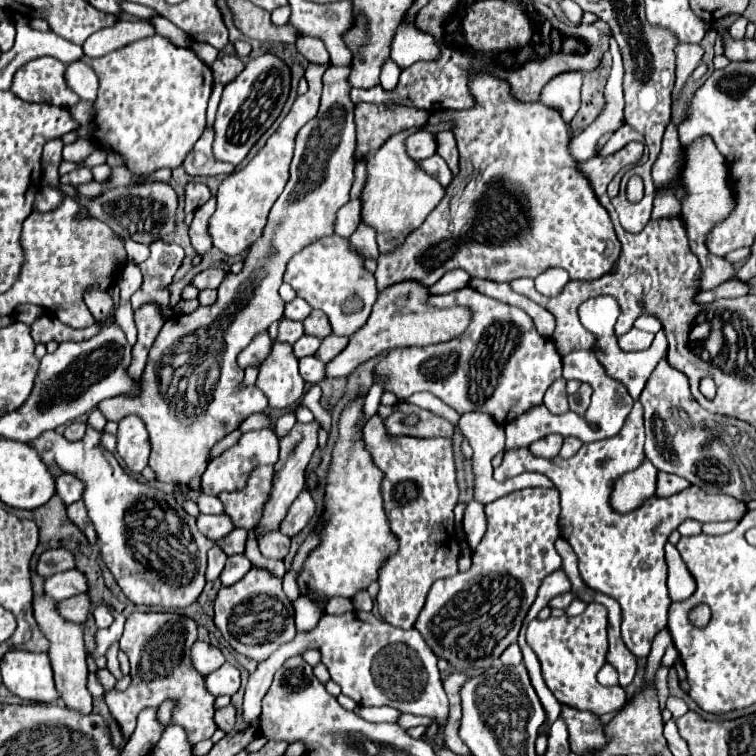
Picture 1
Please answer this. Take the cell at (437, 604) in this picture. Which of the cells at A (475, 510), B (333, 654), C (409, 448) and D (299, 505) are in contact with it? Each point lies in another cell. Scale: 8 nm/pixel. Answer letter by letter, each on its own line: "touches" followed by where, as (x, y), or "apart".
A: touches (485, 528)
B: touches (426, 643)
C: touches (427, 595)
D: apart

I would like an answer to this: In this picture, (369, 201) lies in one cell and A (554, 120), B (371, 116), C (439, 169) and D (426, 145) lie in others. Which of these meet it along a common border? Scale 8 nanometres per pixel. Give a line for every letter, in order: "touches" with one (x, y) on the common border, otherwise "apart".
A: touches (417, 227)
B: touches (393, 135)
C: touches (429, 175)
D: touches (404, 144)

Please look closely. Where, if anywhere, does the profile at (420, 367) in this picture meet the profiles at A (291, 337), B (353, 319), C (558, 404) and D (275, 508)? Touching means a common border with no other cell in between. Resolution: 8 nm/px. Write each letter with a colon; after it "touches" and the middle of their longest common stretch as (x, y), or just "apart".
A: apart
B: apart
C: touches (546, 389)
D: apart

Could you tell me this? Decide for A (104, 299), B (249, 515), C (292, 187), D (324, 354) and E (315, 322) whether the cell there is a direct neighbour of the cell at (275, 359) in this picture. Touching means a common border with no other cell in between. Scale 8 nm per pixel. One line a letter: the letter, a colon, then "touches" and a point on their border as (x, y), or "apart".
A: apart
B: apart
C: touches (264, 395)
D: apart
E: apart

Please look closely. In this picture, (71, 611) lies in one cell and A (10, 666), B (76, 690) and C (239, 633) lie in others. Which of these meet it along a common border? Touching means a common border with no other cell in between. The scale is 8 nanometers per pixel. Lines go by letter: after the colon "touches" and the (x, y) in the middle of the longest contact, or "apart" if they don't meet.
A: apart
B: touches (64, 618)
C: apart

